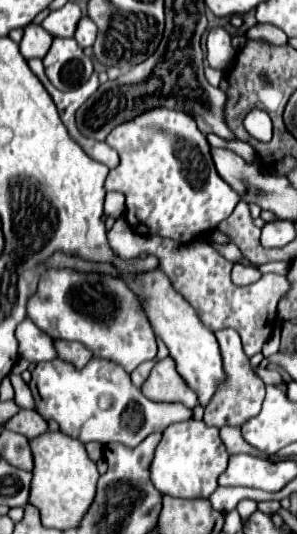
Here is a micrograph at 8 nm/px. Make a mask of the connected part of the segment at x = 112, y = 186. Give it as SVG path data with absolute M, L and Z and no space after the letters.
M149 111L131 123L115 127L105 141L121 157L119 165L109 171L105 189L121 191L125 195L125 219L133 231L139 231L139 235L153 233L187 245L199 237L207 237L207 233L225 221L239 203L239 195L215 171L205 135L197 129L191 115L183 115L183 111Z

